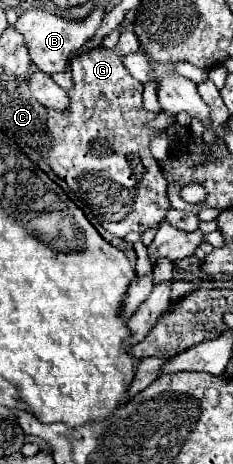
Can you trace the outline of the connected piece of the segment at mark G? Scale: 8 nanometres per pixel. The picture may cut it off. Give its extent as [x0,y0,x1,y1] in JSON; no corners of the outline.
[47,32,169,238]

